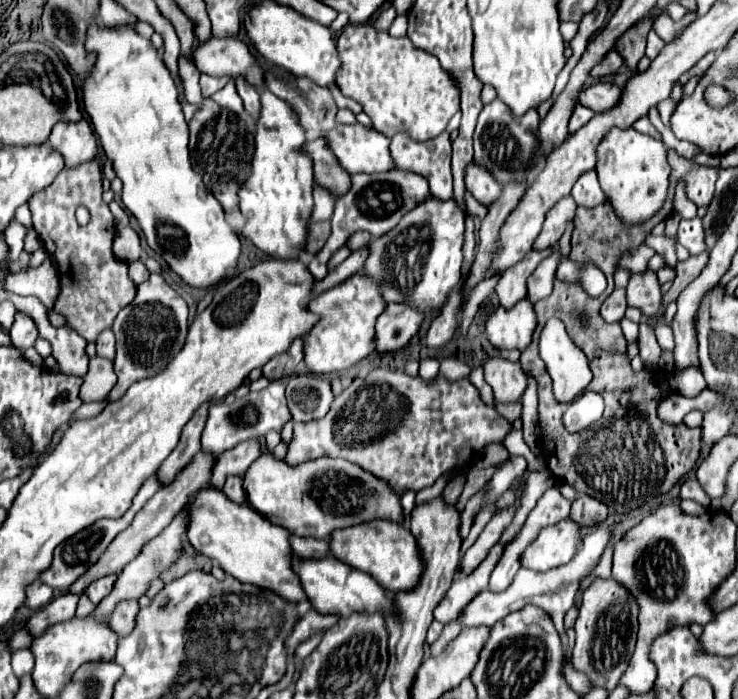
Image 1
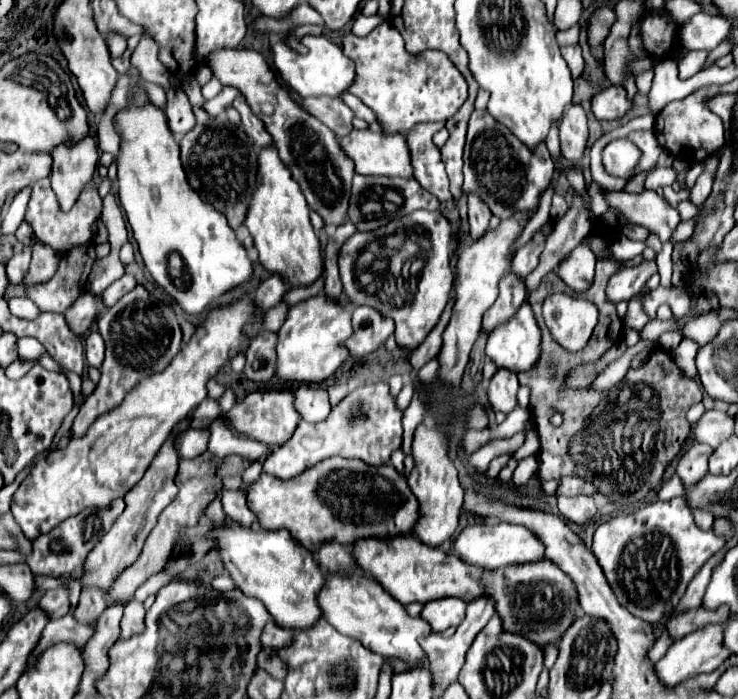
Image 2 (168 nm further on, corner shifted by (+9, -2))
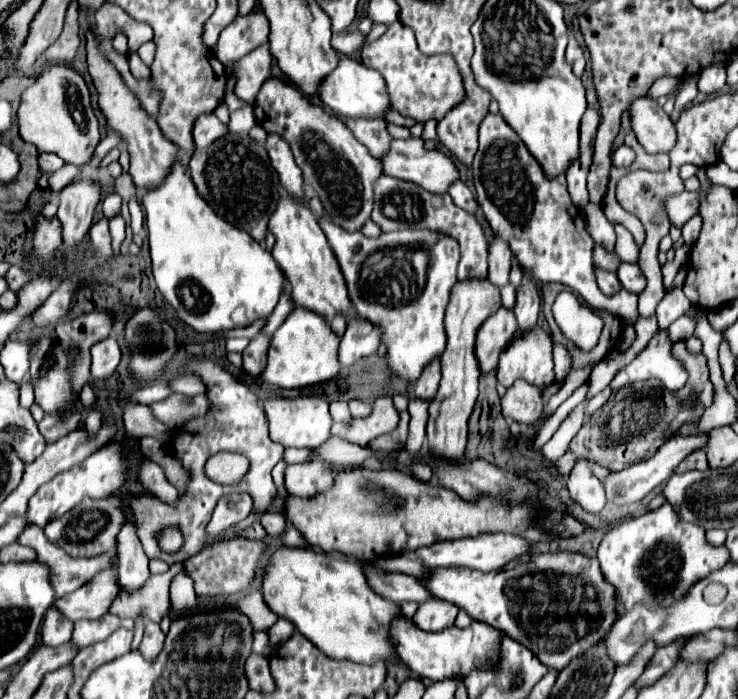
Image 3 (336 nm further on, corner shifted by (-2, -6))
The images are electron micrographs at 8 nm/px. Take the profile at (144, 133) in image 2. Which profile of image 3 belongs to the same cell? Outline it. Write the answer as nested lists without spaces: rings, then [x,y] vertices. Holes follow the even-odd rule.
[[[182,165],[172,167],[168,179],[144,195],[142,205],[148,219],[156,285],[186,325],[198,333],[218,333],[268,319],[284,293],[284,273],[270,251],[262,249],[246,231],[224,223],[200,199]]]

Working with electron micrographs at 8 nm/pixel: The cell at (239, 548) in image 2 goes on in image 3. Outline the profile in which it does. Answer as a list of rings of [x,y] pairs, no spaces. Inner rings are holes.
[[[284,547],[276,551],[266,567],[264,583],[264,601],[284,619],[292,621],[294,627],[306,635],[324,655],[332,659],[348,659],[354,663],[364,663],[364,665],[374,665],[378,661],[388,663],[402,663],[396,645],[390,639],[390,625],[396,617],[402,615],[400,605],[376,595],[370,587],[368,581],[360,569],[360,565],[344,555],[336,553],[320,553],[312,549],[290,549]]]

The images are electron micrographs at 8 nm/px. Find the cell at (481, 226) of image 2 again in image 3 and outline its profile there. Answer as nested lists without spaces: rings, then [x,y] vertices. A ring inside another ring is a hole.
[[[494,239],[490,245],[490,257],[488,257],[488,279],[502,289],[508,283],[510,269],[512,269],[512,253],[508,251],[508,245],[502,243],[502,239]]]

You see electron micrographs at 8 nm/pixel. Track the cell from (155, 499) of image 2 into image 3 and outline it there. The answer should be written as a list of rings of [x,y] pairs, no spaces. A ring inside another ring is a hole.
[[[116,569],[102,571],[96,575],[96,579],[90,579],[78,591],[56,599],[54,607],[70,621],[100,619],[104,613],[108,613],[112,601],[118,597],[116,581]]]

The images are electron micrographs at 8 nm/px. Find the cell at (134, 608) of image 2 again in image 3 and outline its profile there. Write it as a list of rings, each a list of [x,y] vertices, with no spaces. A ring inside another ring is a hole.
[[[146,623],[146,629],[144,629],[144,639],[140,643],[140,653],[146,661],[154,663],[164,647],[164,639],[166,635],[162,633],[160,625],[158,623]]]

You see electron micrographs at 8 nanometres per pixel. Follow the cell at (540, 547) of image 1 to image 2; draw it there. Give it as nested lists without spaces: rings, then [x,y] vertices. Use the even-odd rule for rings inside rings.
[[[479,523],[479,525],[467,527],[457,537],[455,549],[463,561],[483,569],[499,569],[499,567],[545,559],[545,545],[537,539],[537,535],[523,525],[511,525],[511,523]]]

